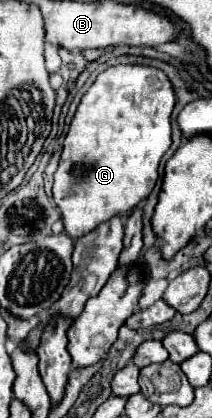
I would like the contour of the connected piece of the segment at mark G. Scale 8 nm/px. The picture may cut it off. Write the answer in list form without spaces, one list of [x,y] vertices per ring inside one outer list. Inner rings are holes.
[[[115,64],[103,70],[91,88],[83,94],[75,118],[65,136],[59,168],[55,172],[53,198],[61,208],[65,232],[77,240],[83,232],[91,232],[103,220],[115,214],[129,216],[135,204],[141,204],[153,190],[159,176],[163,154],[171,146],[171,112],[175,106],[175,90],[165,72],[143,64]]]

